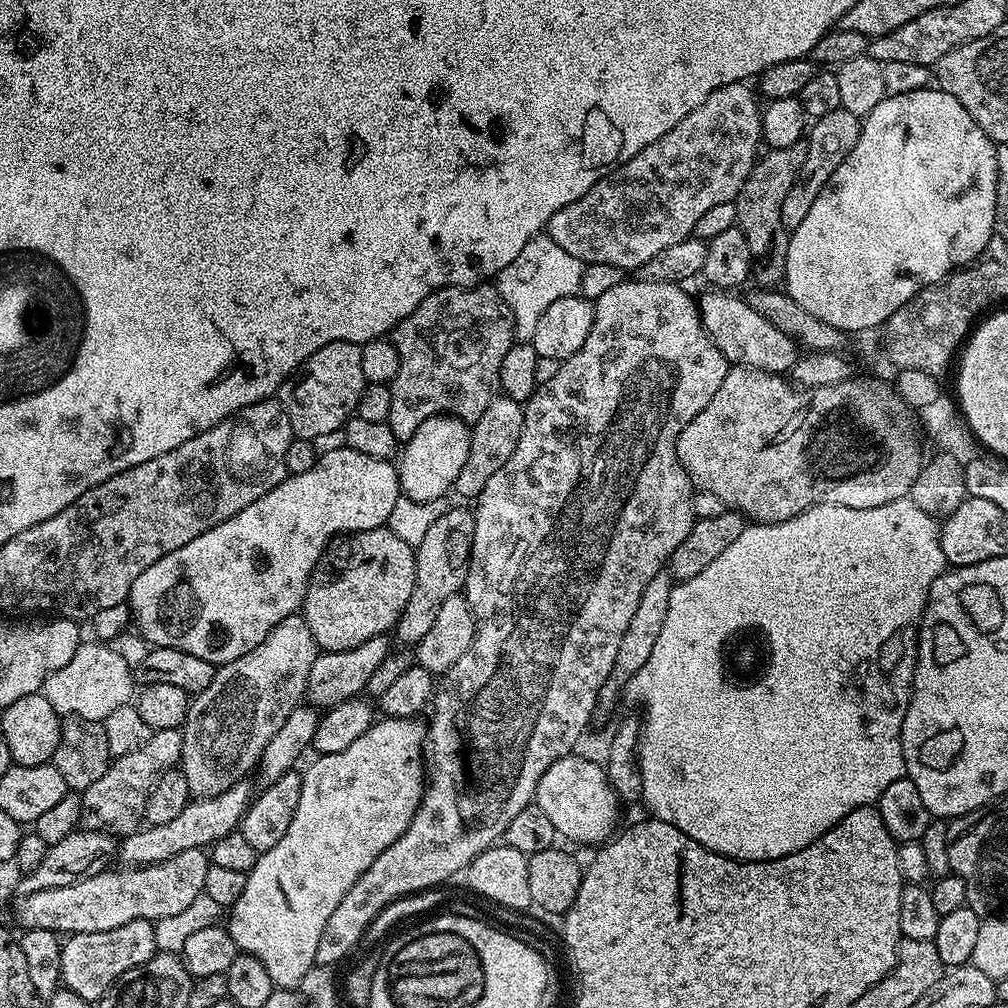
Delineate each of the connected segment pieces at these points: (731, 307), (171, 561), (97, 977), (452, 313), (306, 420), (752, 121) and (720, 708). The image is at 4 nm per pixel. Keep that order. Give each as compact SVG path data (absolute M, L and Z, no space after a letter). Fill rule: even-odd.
M708 290L704 297L699 297L698 307L700 310L700 321L704 329L711 336L712 341L722 350L722 354L729 362L736 364L748 364L752 368L764 368L767 372L777 374L787 373L795 366L798 359L798 345L786 333L774 326L774 322L767 321L762 314L758 314L748 305L747 299L738 297L728 290Z
M347 446L319 453L310 470L289 474L281 484L274 486L274 490L262 494L262 498L258 498L258 502L250 502L250 506L246 506L246 510L238 510L238 514L234 514L229 520L218 522L218 526L198 534L198 538L186 542L186 546L178 546L178 550L170 550L170 554L158 558L158 562L154 562L154 566L142 570L142 574L138 574L138 578L134 578L126 601L131 619L134 621L134 628L136 624L137 630L149 640L147 643L157 648L182 650L186 654L194 654L194 658L202 658L217 666L234 662L238 658L242 658L242 654L250 654L250 650L254 650L254 646L258 646L258 642L262 642L262 638L266 638L266 634L270 634L270 630L274 630L274 626L278 626L278 622L282 622L288 616L295 616L301 611L304 595L307 594L308 586L317 571L316 563L322 560L333 538L339 537L341 534L365 532L385 527L390 518L390 512L394 510L395 503L401 498L400 474L397 465L392 460L370 458L370 454L358 454L358 450Z
M150 920L126 922L126 926L94 934L74 932L60 945L60 979L63 987L78 994L78 998L98 1002L108 993L110 986L126 974L126 970L146 962L157 951L155 923Z
M495 286L471 288L440 288L431 292L390 333L392 345L398 350L398 374L391 382L392 401L387 424L397 441L406 442L431 416L456 416L465 422L482 418L482 410L500 392L500 367L506 350L514 342L516 327L510 306Z
M330 342L306 362L302 362L282 382L278 393L280 405L290 418L292 434L298 440L313 440L322 434L339 432L355 413L365 386L362 374L362 350L359 344Z
M741 82L723 84L714 90L714 94L710 94L710 98L706 98L698 110L686 114L686 118L682 118L674 130L662 134L658 142L650 142L646 150L634 154L634 158L625 164L617 164L607 176L594 182L594 186L590 186L590 190L586 190L578 202L562 206L562 210L550 218L546 235L558 242L566 254L574 254L574 258L578 258L585 266L609 263L621 270L643 269L644 264L654 258L654 254L662 254L662 250L678 246L678 242L689 239L707 212L735 201L757 162L761 151L759 148L762 148L762 104L757 93L753 89L752 93L748 87L747 83Z
M911 498L886 502L886 506L874 506L866 510L858 510L850 506L816 504L810 510L806 510L786 522L778 522L777 524L752 522L744 527L742 534L738 534L738 539L732 545L726 546L726 550L722 550L722 554L718 554L718 558L714 558L714 562L710 562L710 566L706 566L706 570L702 570L702 574L694 574L694 578L679 581L673 587L670 594L670 606L666 609L666 626L662 626L662 634L658 634L658 642L654 642L654 650L651 651L650 658L646 658L646 664L628 679L626 685L626 696L629 696L632 700L637 700L640 704L644 704L640 747L638 749L638 767L642 778L642 804L645 804L652 811L649 813L655 819L682 830L682 834L694 838L694 842L706 846L711 852L717 852L731 860L777 860L786 854L794 854L798 850L810 846L810 842L814 842L818 836L826 834L835 824L842 822L842 818L846 818L846 814L850 814L856 808L867 808L875 805L879 801L882 790L886 790L886 786L890 786L890 782L898 782L905 779L906 776L900 731L902 730L902 722L906 718L908 693L911 693L912 679L916 669L916 646L920 638L920 619L924 616L924 611L926 610L930 586L945 571L946 561L940 545L940 524L937 517L926 514L926 510L918 510L918 506L914 506ZM744 624L762 625L764 632L767 633L769 652L766 655L766 663L768 662L768 665L765 666L764 664L762 668L764 676L761 684L757 687L747 688L745 691L739 691L730 687L730 682L726 679L725 672L720 669L719 649L720 644L726 640L725 635L733 629L744 627Z

